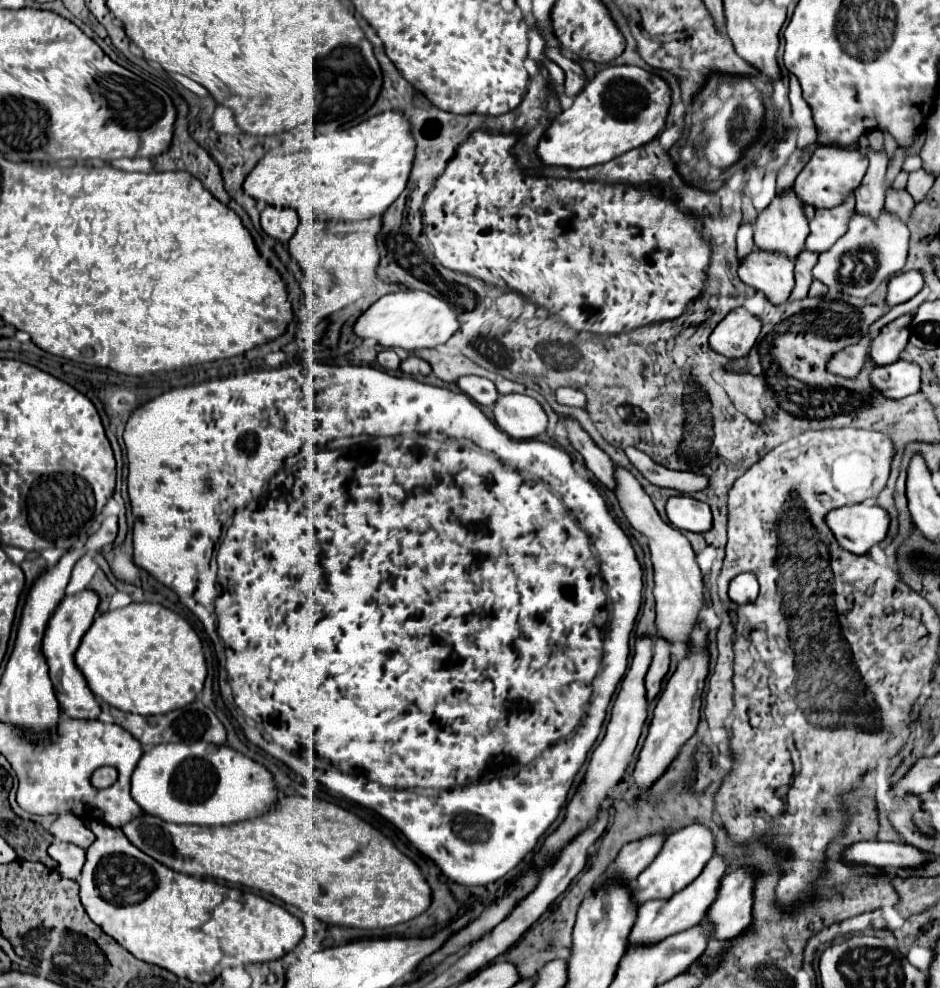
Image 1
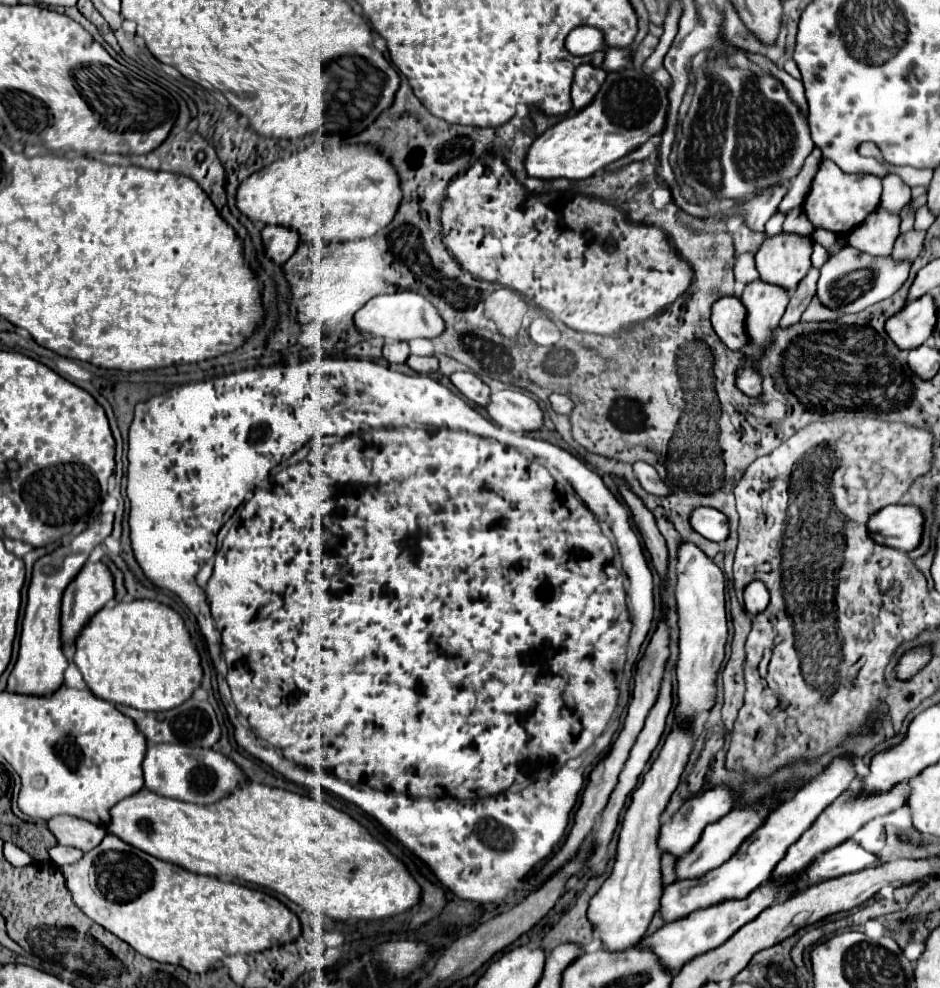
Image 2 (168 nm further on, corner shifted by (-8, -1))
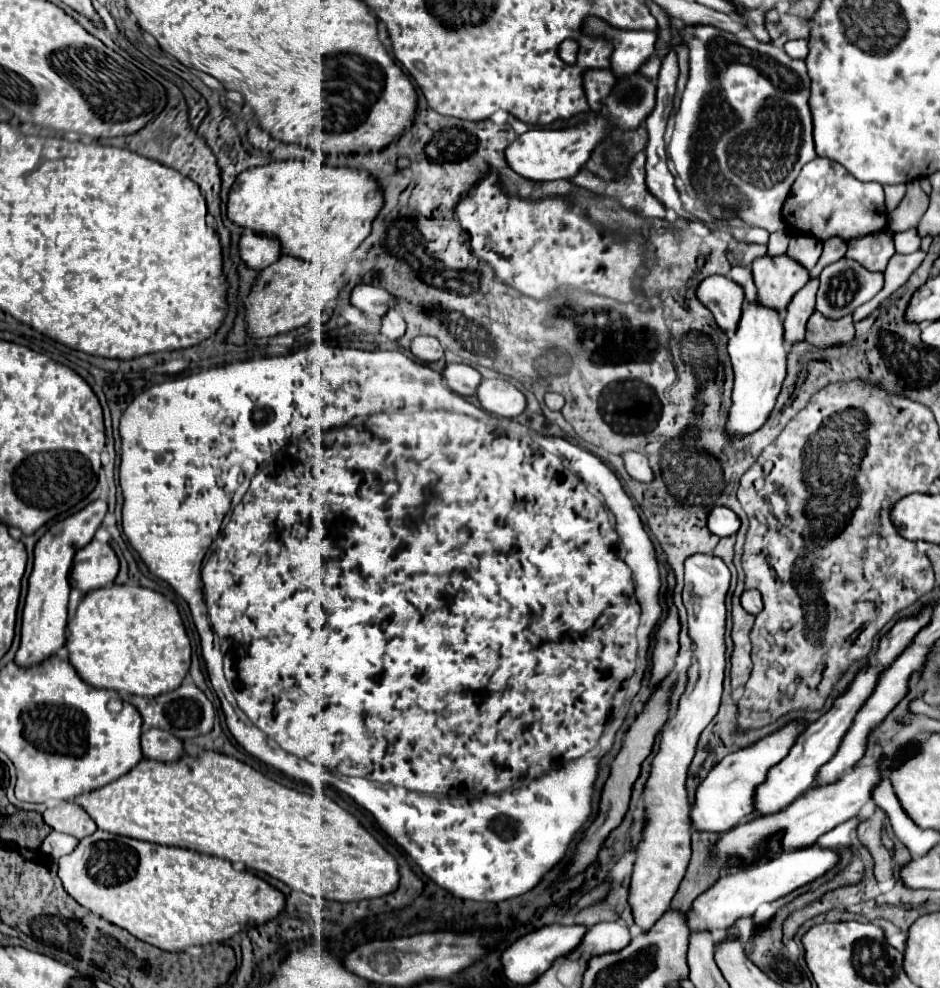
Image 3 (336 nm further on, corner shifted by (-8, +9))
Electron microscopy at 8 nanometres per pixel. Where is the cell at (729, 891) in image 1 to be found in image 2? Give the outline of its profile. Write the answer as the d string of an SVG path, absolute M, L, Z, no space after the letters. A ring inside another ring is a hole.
M900 783L896 785L892 791L888 793L878 793L874 797L858 797L856 791L848 789L844 791L832 805L828 805L822 815L812 823L812 827L802 833L802 837L786 851L786 857L776 865L774 873L772 873L772 879L778 879L778 877L792 877L796 873L800 873L802 869L806 869L818 855L826 853L828 849L848 841L854 833L856 833L860 827L864 827L870 819L874 817L880 817L880 815L886 815L898 807L904 805L904 785L906 783Z

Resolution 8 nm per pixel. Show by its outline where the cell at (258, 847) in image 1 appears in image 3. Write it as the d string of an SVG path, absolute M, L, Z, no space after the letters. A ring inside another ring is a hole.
M202 751L170 765L142 759L128 775L100 787L98 791L76 797L74 803L82 805L102 831L158 845L192 849L230 863L244 863L248 869L264 871L294 891L302 891L312 897L350 903L390 895L400 885L396 859L358 823L354 815L324 795L306 795L282 787L250 765L222 753Z

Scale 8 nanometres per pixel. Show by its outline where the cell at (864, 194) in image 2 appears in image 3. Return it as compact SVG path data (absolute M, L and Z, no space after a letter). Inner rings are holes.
M816 157L802 167L798 179L792 185L790 197L786 199L782 215L792 231L808 233L822 241L834 235L850 241L886 227L884 191L880 183L858 181L854 175L848 175L840 163Z

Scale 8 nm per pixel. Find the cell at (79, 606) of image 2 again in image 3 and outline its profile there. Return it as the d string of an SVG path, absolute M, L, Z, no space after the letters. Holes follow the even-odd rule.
M90 541L84 549L80 549L74 557L74 565L70 571L70 583L76 585L82 595L106 587L114 583L118 573L118 557L110 549L108 543Z

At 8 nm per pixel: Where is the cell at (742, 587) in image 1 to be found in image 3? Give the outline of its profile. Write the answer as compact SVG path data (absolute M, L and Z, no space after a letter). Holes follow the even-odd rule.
M746 589L746 591L742 593L742 607L744 607L746 611L750 611L752 615L760 613L760 611L762 611L762 595L760 595L760 591L756 591L756 589Z

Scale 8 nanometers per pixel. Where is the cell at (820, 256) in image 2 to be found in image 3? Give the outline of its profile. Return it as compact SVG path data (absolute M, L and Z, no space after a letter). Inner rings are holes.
M796 233L790 237L788 253L790 253L790 257L796 255L796 261L802 263L806 269L812 269L822 255L822 241L812 235Z

